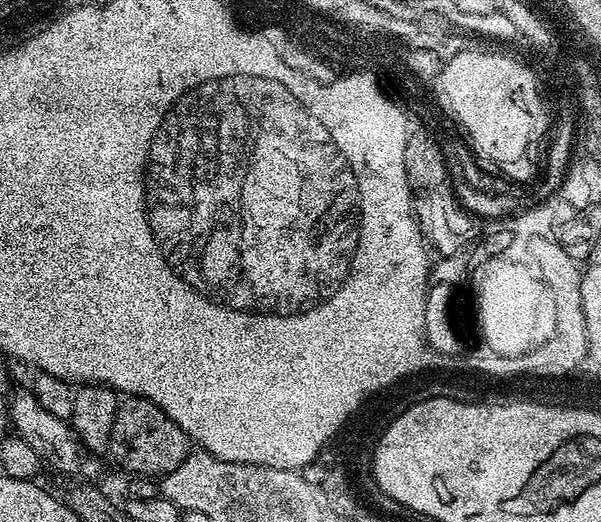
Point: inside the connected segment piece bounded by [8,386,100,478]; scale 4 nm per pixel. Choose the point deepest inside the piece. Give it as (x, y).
(53, 439)

